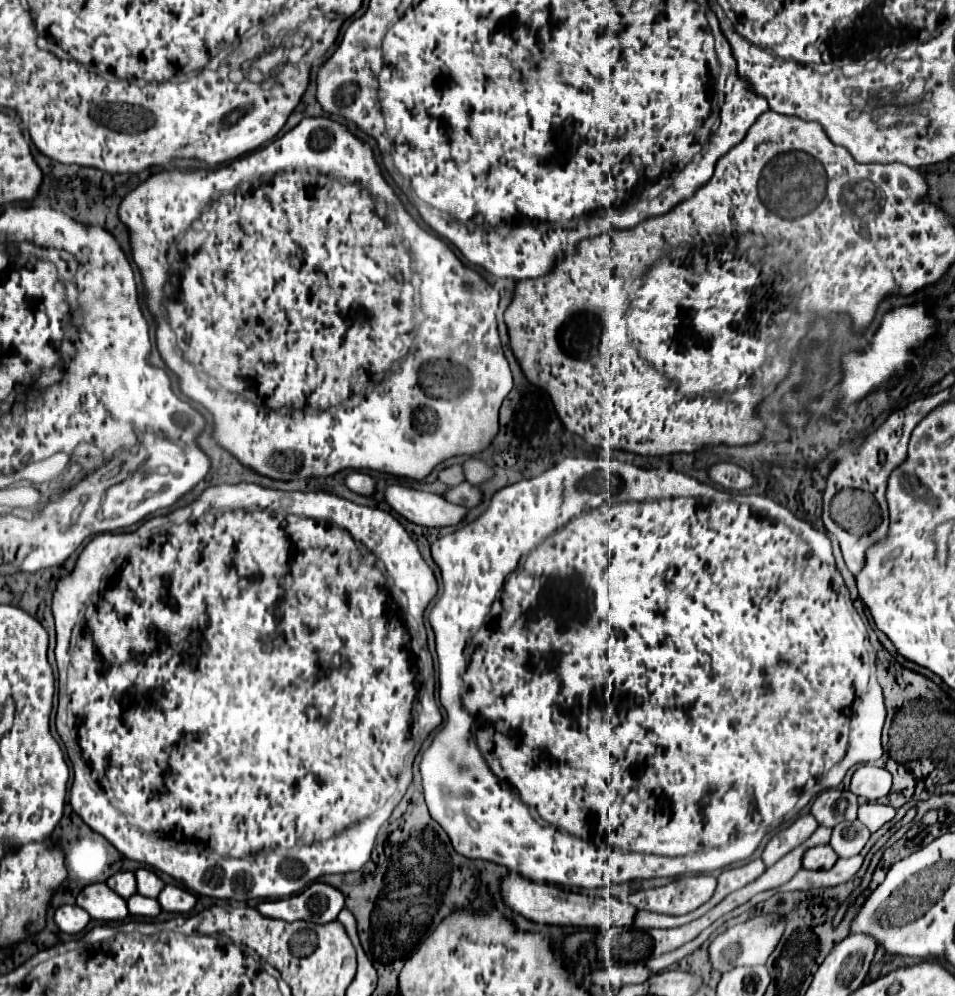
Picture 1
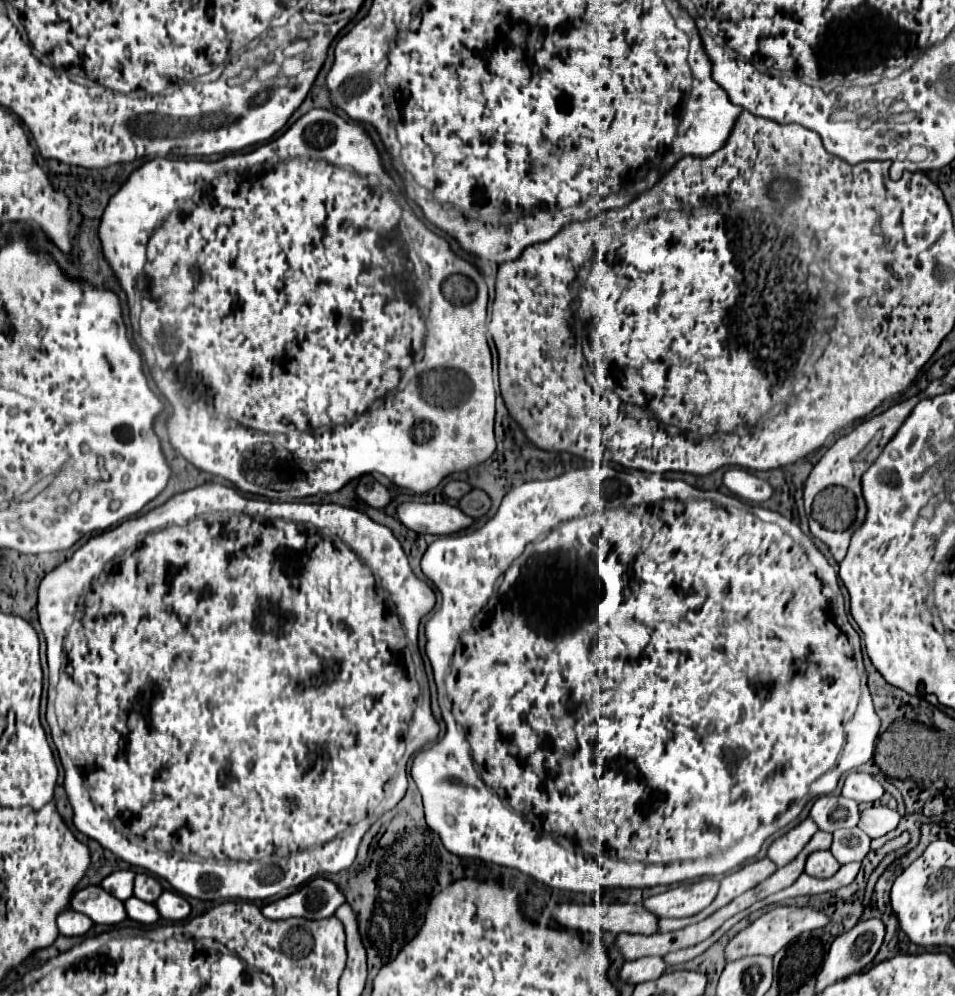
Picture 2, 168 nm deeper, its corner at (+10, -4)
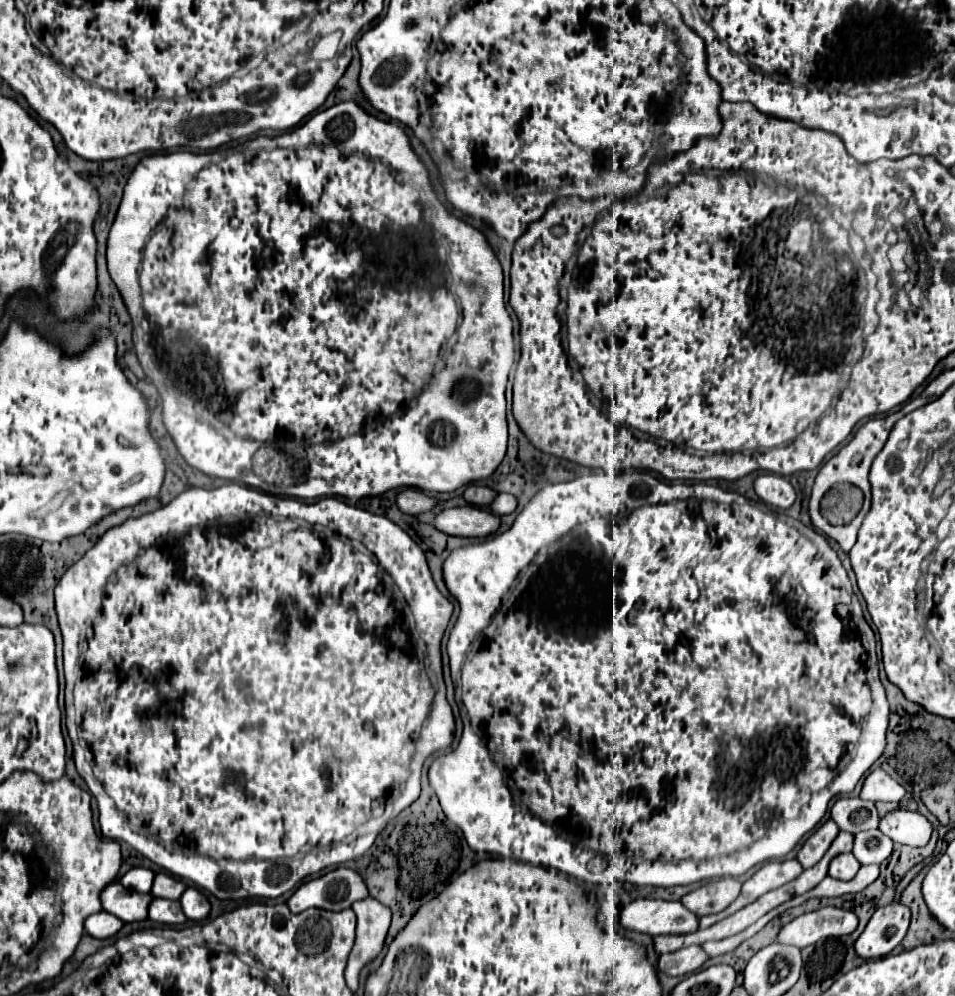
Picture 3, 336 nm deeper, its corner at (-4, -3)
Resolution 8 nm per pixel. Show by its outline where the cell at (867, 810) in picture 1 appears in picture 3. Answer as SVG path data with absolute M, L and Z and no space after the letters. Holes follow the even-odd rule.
M907 809L889 811L885 817L881 817L879 829L893 841L911 847L927 845L933 831L931 823L919 811L907 811Z

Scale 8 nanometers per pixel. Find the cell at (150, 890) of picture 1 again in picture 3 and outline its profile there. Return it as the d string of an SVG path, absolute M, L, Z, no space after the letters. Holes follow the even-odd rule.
M157 873L155 881L153 881L153 897L163 897L163 899L179 899L183 895L183 891L187 889L185 883L173 879L167 873Z

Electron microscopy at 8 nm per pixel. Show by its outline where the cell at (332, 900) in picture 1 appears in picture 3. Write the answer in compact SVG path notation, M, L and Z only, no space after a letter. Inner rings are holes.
M339 867L335 871L325 873L319 879L311 879L303 883L287 901L291 913L301 913L309 907L319 907L327 911L343 911L349 909L355 901L365 899L367 887L363 885L363 879L347 869Z

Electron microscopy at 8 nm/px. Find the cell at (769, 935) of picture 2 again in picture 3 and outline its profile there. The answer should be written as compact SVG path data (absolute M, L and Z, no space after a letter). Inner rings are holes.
M823 907L803 913L785 923L777 935L777 943L795 945L799 949L813 945L819 939L849 935L857 929L857 915L837 907Z

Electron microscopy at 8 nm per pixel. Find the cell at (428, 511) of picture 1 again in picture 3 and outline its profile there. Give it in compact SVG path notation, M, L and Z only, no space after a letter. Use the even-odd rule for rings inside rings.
M473 505L443 509L433 519L435 529L457 537L487 537L497 531L499 523L491 511Z

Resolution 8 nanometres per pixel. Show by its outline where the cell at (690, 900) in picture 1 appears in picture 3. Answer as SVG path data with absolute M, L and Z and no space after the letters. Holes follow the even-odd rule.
M715 879L681 897L681 903L697 917L703 917L729 907L737 899L739 891L741 883L737 879Z

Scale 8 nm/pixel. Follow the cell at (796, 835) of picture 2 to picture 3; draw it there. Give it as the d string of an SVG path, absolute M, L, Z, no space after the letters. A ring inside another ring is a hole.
M829 819L803 843L803 847L797 853L797 861L803 865L803 869L813 867L825 855L825 851L829 849L829 845L837 837L837 833L839 833L837 823L833 819Z

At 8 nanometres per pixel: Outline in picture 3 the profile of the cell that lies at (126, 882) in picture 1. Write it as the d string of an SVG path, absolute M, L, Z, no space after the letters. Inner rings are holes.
M135 867L135 869L127 871L127 873L119 879L119 883L121 883L125 889L137 891L137 893L151 893L153 877L155 877L155 873L153 873L151 869Z

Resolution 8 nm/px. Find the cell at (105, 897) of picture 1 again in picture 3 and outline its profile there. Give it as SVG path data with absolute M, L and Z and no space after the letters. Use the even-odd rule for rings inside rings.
M117 881L107 885L101 893L101 905L107 913L119 917L123 923L133 923L133 921L143 921L147 919L147 907L151 903L151 895L135 893L129 889L123 889Z

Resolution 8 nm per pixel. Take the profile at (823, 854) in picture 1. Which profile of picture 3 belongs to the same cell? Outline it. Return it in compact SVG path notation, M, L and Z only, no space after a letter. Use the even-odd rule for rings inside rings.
M843 853L843 855L837 855L831 865L829 865L829 875L833 879L841 879L841 881L847 881L847 879L853 879L859 871L859 861L853 857L853 853Z

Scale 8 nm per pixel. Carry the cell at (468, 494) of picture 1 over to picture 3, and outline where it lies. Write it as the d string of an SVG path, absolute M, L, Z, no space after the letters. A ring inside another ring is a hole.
M499 493L499 495L495 497L495 501L489 505L489 509L491 509L497 517L513 513L515 507L517 507L517 499L515 499L513 495L509 495L509 493Z

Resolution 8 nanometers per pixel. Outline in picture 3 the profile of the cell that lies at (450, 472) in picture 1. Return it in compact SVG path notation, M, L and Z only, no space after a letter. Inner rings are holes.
M469 485L469 487L465 489L465 493L463 493L463 497L465 497L467 503L479 505L479 507L487 507L487 505L493 501L495 495L497 495L497 493L495 493L493 489L483 487L483 485Z

